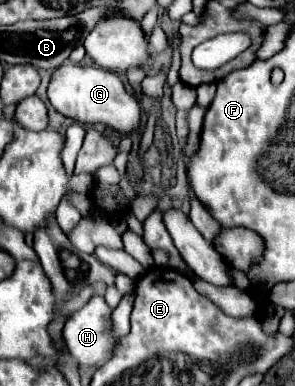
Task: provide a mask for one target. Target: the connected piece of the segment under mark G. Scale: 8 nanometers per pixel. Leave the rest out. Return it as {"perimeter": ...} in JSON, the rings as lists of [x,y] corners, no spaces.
{"perimeter":[[[65,62],[53,72],[47,88],[47,96],[57,112],[77,122],[83,122],[83,124],[99,122],[125,136],[131,136],[141,128],[141,114],[143,114],[141,106],[131,94],[127,94],[117,72]]]}

